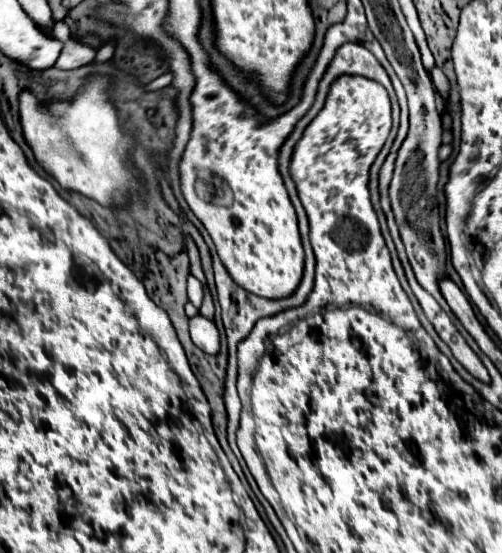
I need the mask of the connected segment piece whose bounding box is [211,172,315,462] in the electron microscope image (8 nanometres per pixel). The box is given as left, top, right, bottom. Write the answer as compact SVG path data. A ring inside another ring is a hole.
M283 172L283 182L287 186L287 192L291 196L291 202L297 210L297 216L299 216L299 230L301 230L301 240L303 240L303 248L305 248L305 274L303 274L303 280L297 288L297 292L293 292L289 298L281 298L281 300L267 300L267 298L259 298L259 296L253 296L249 292L245 292L243 288L239 288L231 276L223 270L219 258L217 258L217 252L211 250L211 260L213 260L213 274L215 274L215 284L217 284L217 292L219 292L219 304L221 304L221 310L223 310L223 326L225 326L225 334L227 334L227 340L229 340L229 368L227 368L227 382L225 382L225 404L227 404L227 414L229 414L229 424L227 424L227 436L229 436L229 446L233 448L235 456L239 458L239 462L243 462L237 446L235 446L235 432L239 428L239 414L241 414L241 402L239 402L239 396L237 396L237 388L235 388L235 380L237 380L237 344L251 332L251 328L255 326L255 322L259 318L265 318L265 316L275 316L277 312L283 312L283 310L289 310L289 308L297 308L301 306L311 288L313 288L313 270L315 270L315 258L313 258L313 250L311 250L311 244L309 244L309 224L307 224L307 214L297 198L297 190L295 190L295 182L291 180L291 174L289 172Z

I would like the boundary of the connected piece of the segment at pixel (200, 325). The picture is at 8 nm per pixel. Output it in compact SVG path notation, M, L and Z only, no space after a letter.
M197 314L195 318L189 320L189 334L193 344L197 344L197 348L205 350L207 354L219 352L219 332L213 320L207 320L205 316Z

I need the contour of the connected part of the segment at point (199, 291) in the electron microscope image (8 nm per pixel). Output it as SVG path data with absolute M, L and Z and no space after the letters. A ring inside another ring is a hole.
M189 275L187 280L187 293L189 301L199 309L204 296L203 286L202 283L192 275Z

